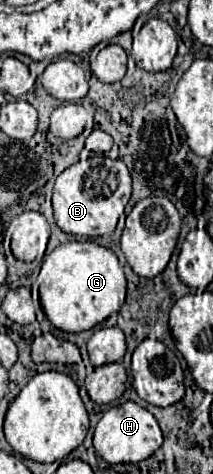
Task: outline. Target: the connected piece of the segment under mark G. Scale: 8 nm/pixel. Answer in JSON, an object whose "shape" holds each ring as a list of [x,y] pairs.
{"shape":[[[65,242],[61,246],[57,246],[41,264],[41,272],[37,276],[37,284],[39,284],[39,296],[41,296],[41,308],[45,312],[45,316],[49,318],[49,322],[63,330],[63,332],[83,332],[83,330],[91,330],[97,324],[105,322],[113,312],[119,312],[121,304],[125,302],[127,282],[123,268],[119,266],[117,256],[113,254],[113,250],[103,248],[95,242]]]}

